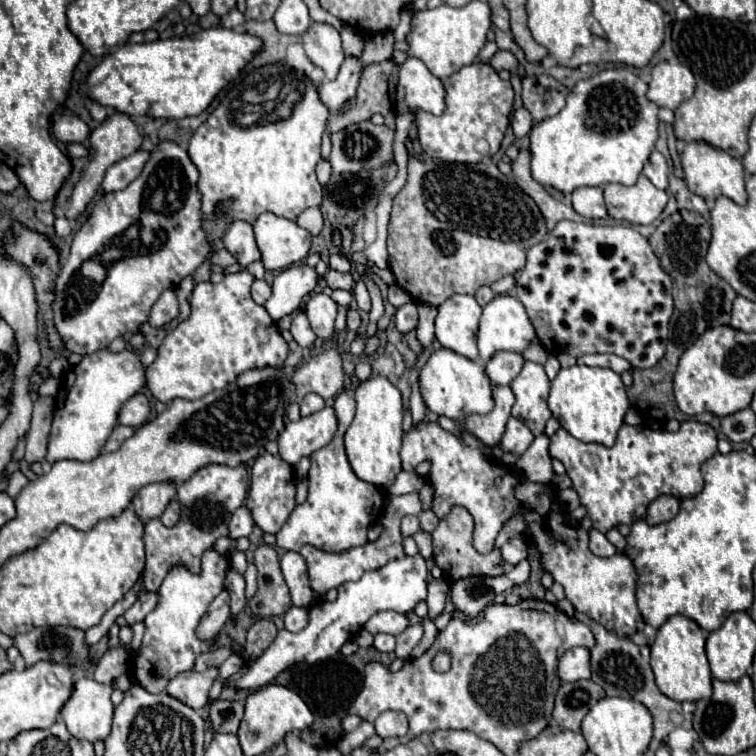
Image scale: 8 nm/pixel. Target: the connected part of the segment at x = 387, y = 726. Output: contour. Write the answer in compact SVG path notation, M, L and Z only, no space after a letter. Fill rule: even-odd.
M383 711L377 721L375 721L375 729L381 737L401 737L407 731L407 721L403 719L405 715L401 715L399 711Z

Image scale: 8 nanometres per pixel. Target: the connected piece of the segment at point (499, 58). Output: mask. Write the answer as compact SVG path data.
M497 51L495 57L491 59L491 67L493 69L507 69L509 73L517 73L519 71L519 61L509 51Z

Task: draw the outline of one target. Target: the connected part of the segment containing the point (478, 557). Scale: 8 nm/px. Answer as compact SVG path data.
M453 507L447 517L443 517L433 531L433 557L449 579L463 579L469 575L501 575L503 557L499 549L491 553L479 553L473 547L473 519L463 507Z

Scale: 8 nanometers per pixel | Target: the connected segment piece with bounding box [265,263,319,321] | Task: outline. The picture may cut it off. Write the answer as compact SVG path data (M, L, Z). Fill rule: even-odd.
M301 263L299 267L289 267L273 279L273 295L267 299L265 309L273 321L291 315L301 307L301 299L317 287L319 275L315 267Z

